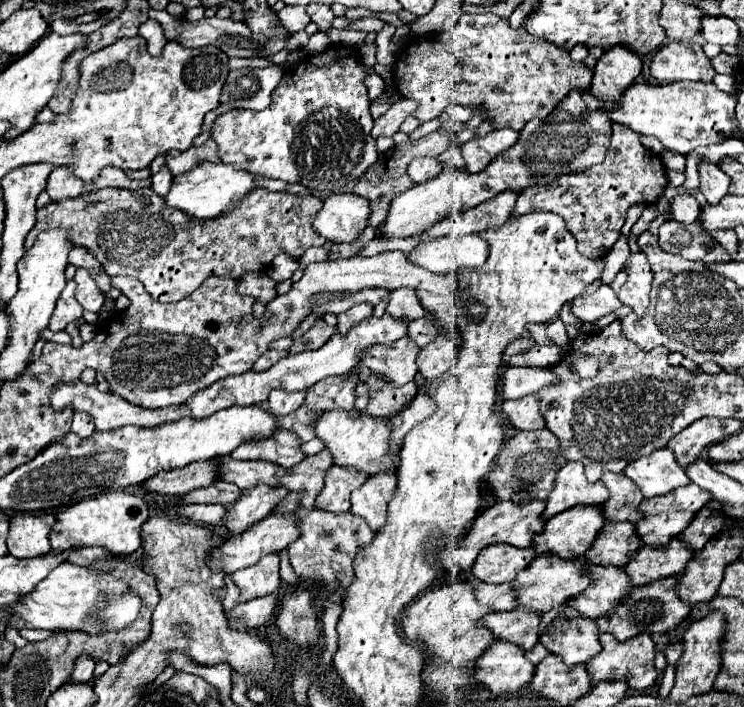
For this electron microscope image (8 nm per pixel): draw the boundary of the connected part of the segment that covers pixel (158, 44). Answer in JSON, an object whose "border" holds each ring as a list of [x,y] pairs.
{"border":[[[146,20],[142,26],[140,26],[140,32],[138,32],[146,44],[148,44],[148,52],[152,56],[158,56],[162,52],[162,48],[166,46],[166,38],[164,38],[164,32],[162,32],[162,26],[158,26],[158,22],[154,20]]]}

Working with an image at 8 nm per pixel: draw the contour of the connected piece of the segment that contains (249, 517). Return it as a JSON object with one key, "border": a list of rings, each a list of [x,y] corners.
{"border":[[[256,486],[252,490],[242,490],[242,496],[228,508],[226,514],[226,528],[232,536],[246,532],[256,522],[264,520],[288,494],[284,486],[270,488],[270,486]]]}

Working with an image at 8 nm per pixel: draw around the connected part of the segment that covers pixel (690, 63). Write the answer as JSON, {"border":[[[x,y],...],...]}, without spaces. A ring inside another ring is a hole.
{"border":[[[672,42],[662,46],[650,64],[650,74],[660,82],[712,82],[714,68],[710,58],[696,42]]]}

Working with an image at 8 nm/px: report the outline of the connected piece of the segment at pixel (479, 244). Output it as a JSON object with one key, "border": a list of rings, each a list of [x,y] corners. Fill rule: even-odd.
{"border":[[[478,234],[434,238],[416,246],[408,254],[410,262],[436,274],[450,274],[458,268],[478,268],[486,262],[486,256],[488,242]]]}

